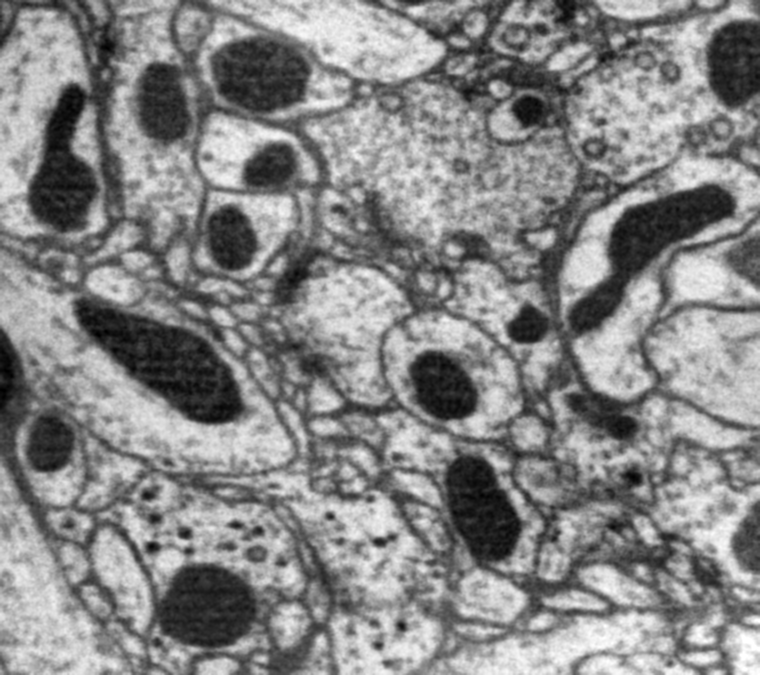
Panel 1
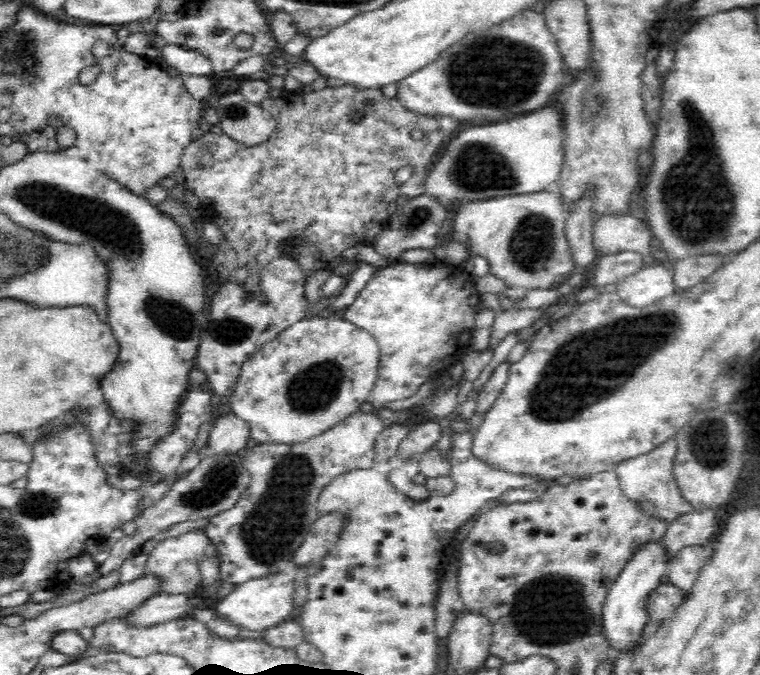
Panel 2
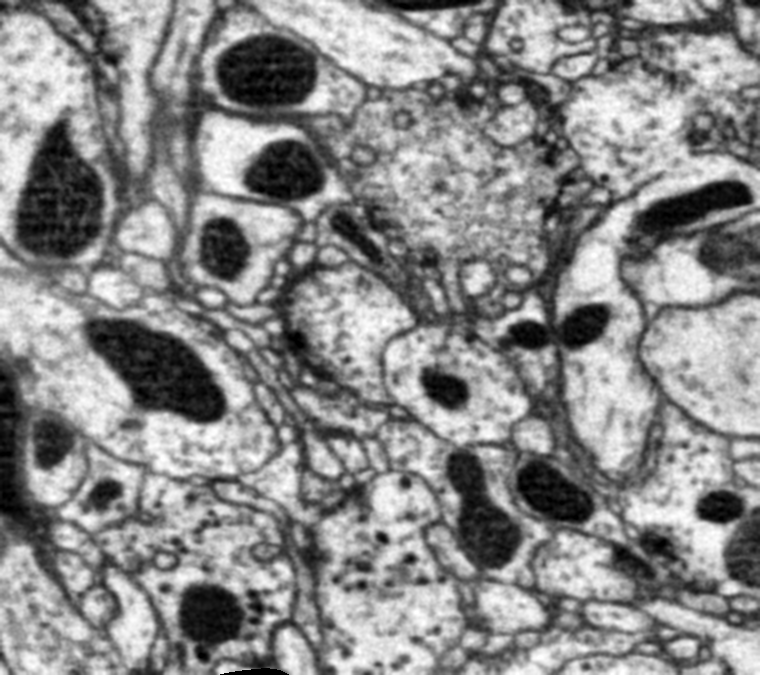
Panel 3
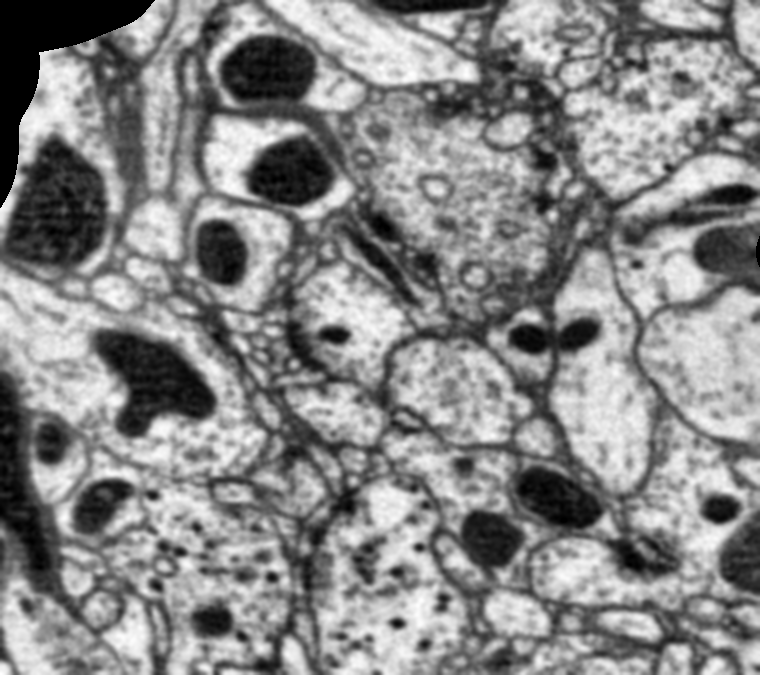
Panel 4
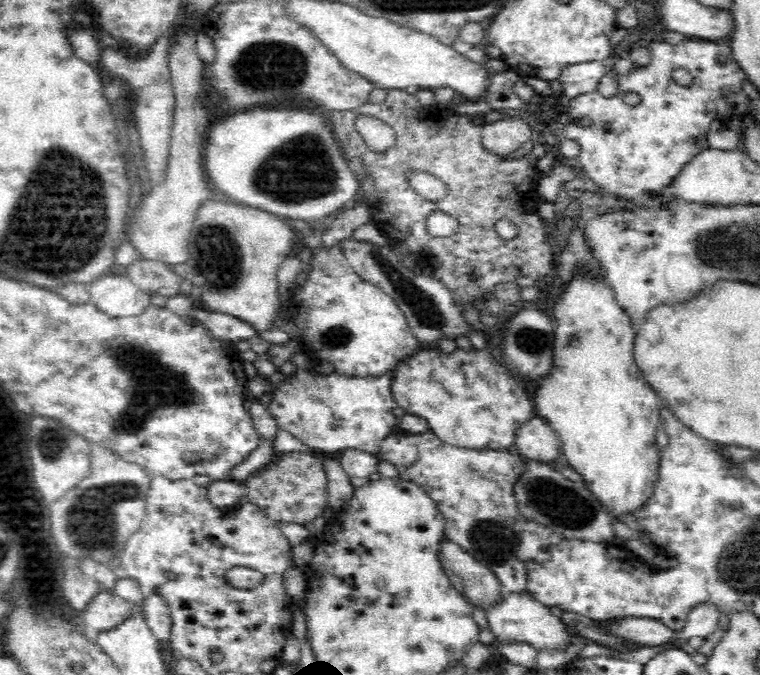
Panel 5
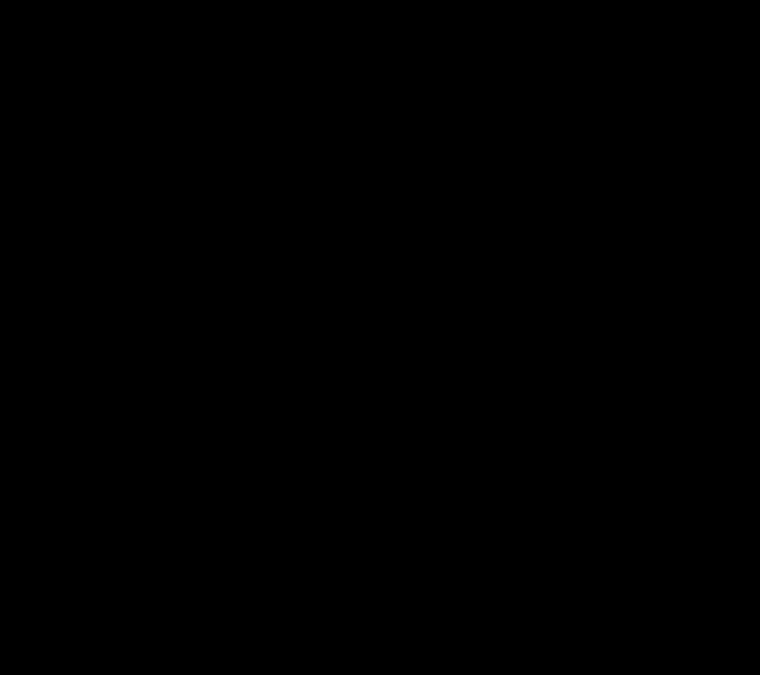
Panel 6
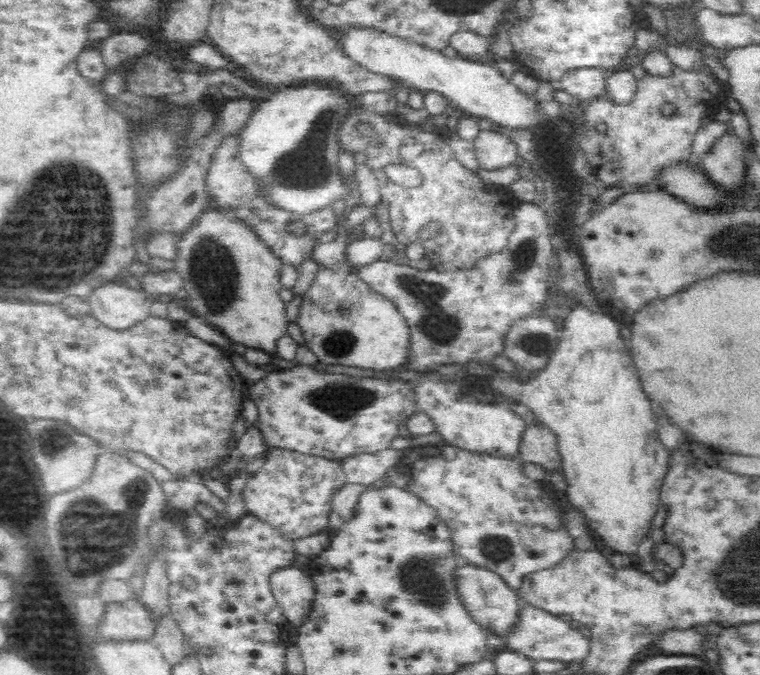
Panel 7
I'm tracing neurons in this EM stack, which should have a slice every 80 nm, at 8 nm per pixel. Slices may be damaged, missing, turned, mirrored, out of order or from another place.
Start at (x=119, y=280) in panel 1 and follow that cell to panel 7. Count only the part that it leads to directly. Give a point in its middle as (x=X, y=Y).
(x=116, y=307)

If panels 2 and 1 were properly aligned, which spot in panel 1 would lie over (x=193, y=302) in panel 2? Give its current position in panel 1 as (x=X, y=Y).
(x=566, y=302)

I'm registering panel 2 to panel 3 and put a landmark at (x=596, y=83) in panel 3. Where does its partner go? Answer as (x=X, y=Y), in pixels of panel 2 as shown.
(x=163, y=83)

